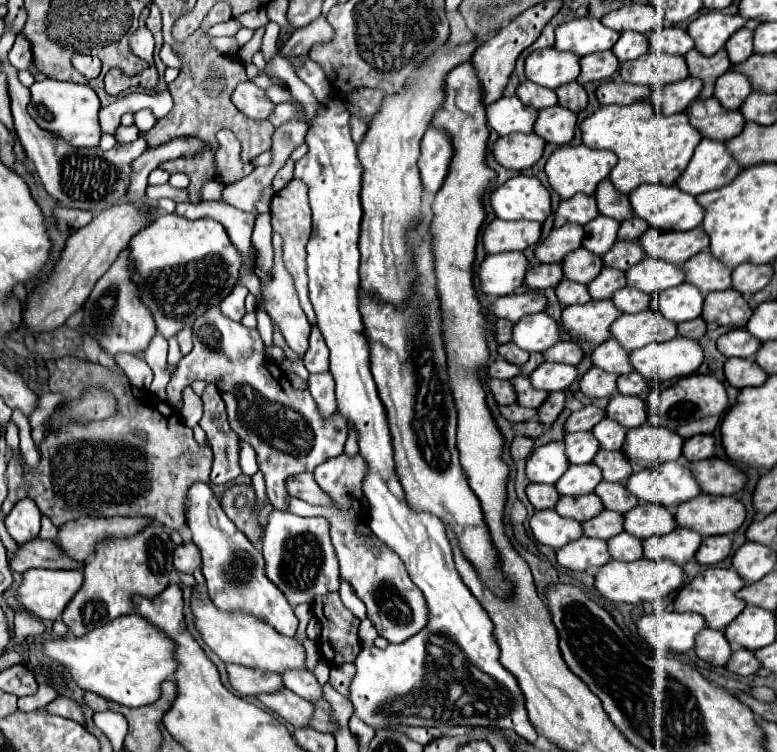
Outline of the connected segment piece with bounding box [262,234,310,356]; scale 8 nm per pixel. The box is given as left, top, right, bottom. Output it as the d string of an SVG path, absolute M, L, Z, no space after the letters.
M274 234L272 244L274 244L274 270L272 270L272 280L262 286L264 306L266 306L268 316L278 324L278 328L280 328L280 332L284 334L288 346L290 346L298 356L304 356L304 352L308 350L310 324L308 324L308 318L304 316L304 310L302 310L300 304L298 304L298 294L296 294L296 288L294 288L294 280L292 280L290 272L284 268L284 262L282 262L282 238L280 238L278 234Z

